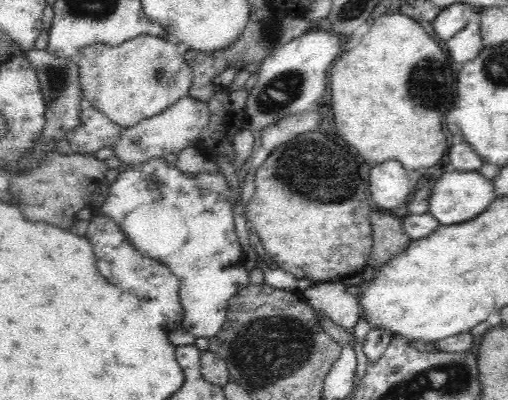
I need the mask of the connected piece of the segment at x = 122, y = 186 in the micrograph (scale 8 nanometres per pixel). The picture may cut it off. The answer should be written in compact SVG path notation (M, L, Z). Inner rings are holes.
M154 158L146 163L123 167L124 172L120 172L116 182L108 187L109 196L100 208L99 216L111 216L139 254L169 267L179 280L179 297L183 308L181 327L195 338L212 338L222 330L230 299L238 289L249 284L248 271L244 267L246 256L240 243L236 242L239 238L234 232L230 202L232 190L226 178L202 172L200 176L188 179L180 174L174 163L166 162L165 158ZM198 188L208 194L202 196Z

